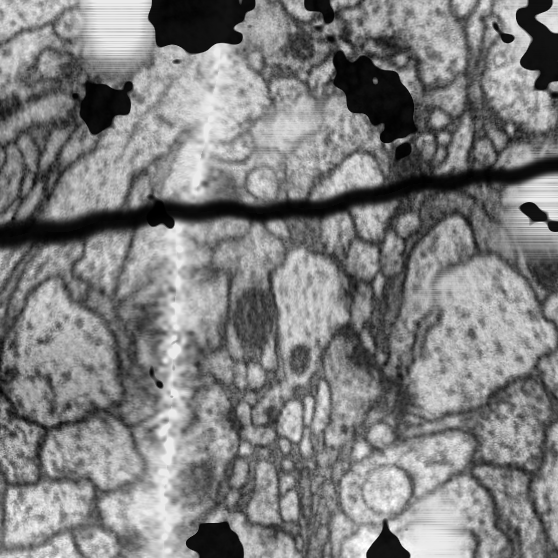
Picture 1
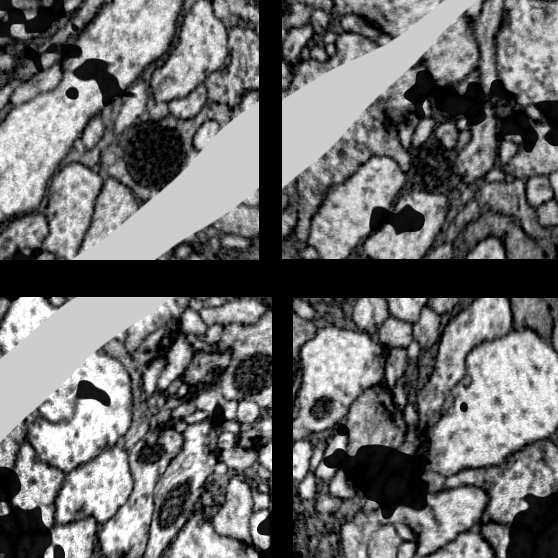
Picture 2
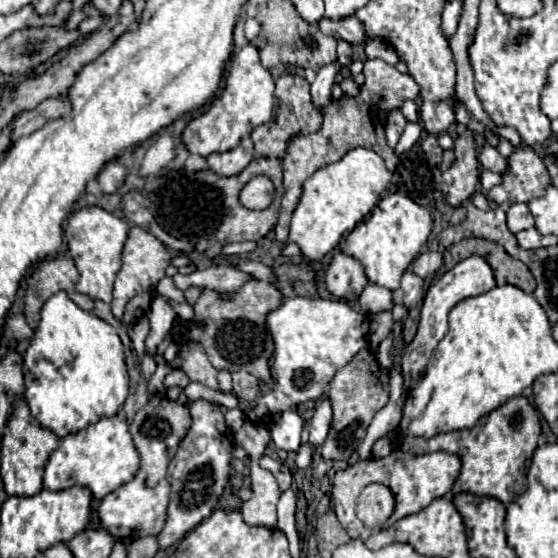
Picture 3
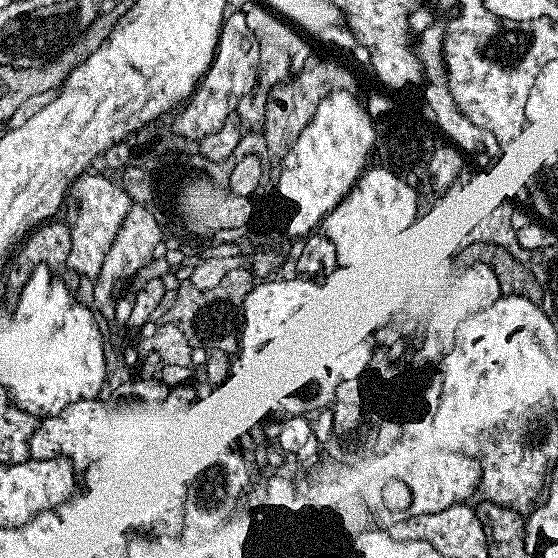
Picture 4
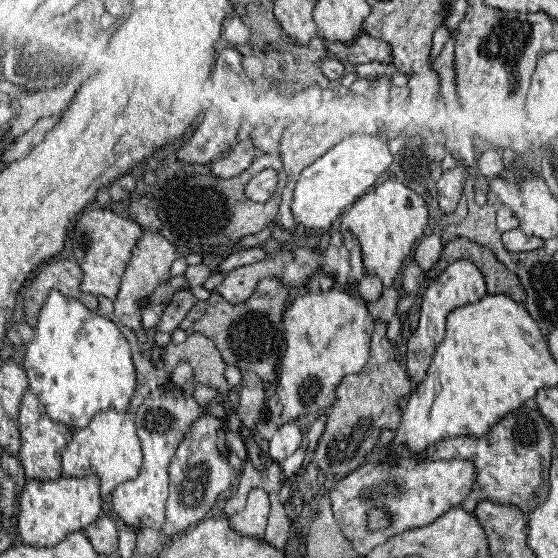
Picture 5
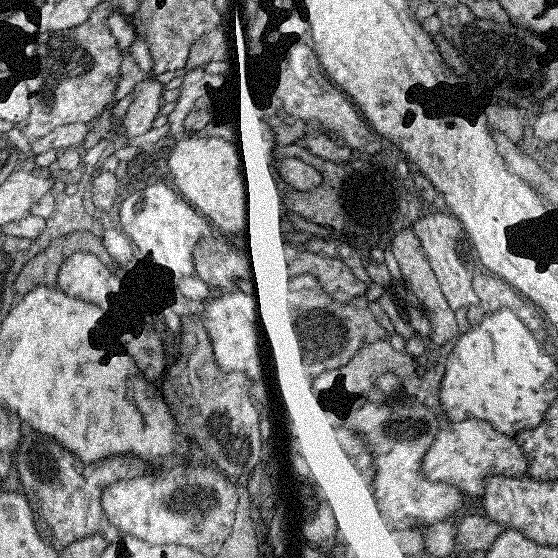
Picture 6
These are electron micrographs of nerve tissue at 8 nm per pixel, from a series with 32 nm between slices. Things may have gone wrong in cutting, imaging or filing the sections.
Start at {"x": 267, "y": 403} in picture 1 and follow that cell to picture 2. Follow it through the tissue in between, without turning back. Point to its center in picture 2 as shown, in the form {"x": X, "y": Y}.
{"x": 339, "y": 365}

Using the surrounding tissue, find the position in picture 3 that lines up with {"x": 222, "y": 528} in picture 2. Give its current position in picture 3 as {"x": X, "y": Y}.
{"x": 251, "y": 518}

